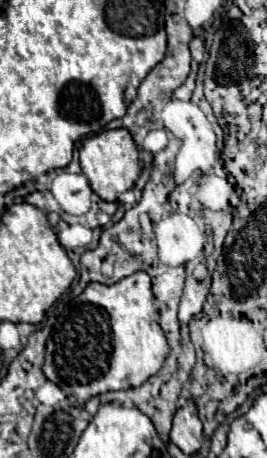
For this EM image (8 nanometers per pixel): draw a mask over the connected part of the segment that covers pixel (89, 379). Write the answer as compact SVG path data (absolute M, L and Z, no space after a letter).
M136 272L112 286L92 282L80 296L70 302L68 312L58 318L46 342L46 360L42 372L50 382L64 390L70 406L84 406L96 394L110 390L128 390L144 384L160 370L168 352L170 346L158 324L158 310L154 308L150 276L146 272Z

